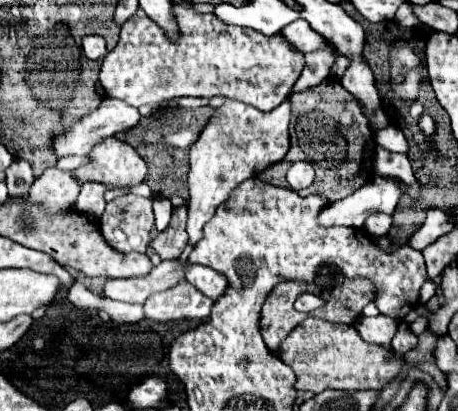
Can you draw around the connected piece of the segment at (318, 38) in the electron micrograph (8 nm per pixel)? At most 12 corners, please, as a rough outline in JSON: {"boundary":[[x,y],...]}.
{"boundary":[[304,19],[286,25],[282,33],[302,53],[327,49],[332,43],[316,33]]}

